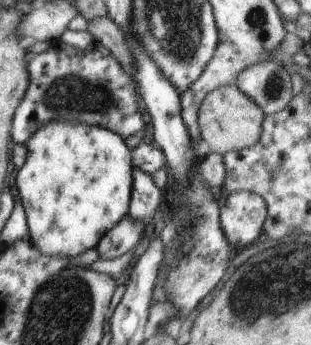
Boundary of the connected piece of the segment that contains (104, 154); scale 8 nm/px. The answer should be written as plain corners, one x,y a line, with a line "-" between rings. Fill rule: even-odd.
47,122
27,140
27,159
18,170
16,185
23,205
29,240
33,246
49,256
79,256
87,248
95,248
113,226
117,226
129,212
133,190
131,150
125,141
111,130
74,122

